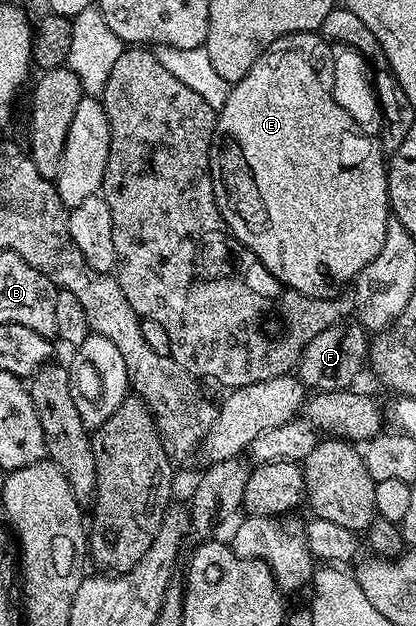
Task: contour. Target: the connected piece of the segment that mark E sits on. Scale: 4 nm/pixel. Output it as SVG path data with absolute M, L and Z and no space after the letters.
M297 32L294 36L284 36L275 42L271 42L271 46L267 46L267 50L263 50L263 54L259 54L259 58L255 58L255 66L251 66L251 70L247 70L247 74L238 84L230 87L227 102L217 112L217 125L213 131L213 141L209 147L209 171L213 173L214 181L217 183L216 187L213 189L213 193L217 199L221 217L225 219L225 225L229 227L231 235L234 236L240 244L250 248L255 254L255 258L259 258L259 262L263 267L265 267L266 270L285 288L294 288L296 292L303 294L304 296L323 296L328 298L334 295L338 290L344 289L350 282L355 281L357 275L359 275L363 268L380 254L380 251L383 249L384 236L388 232L388 226L391 221L391 209L389 206L389 177L387 175L386 153L381 151L381 145L374 137L365 136L364 133L357 128L355 121L350 118L348 112L343 110L343 107L336 104L335 98L327 87L326 81L324 79L321 81L320 74L313 69L313 55L317 52L317 40L319 41L317 32Z

